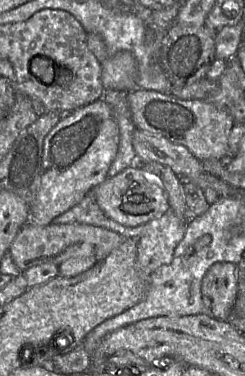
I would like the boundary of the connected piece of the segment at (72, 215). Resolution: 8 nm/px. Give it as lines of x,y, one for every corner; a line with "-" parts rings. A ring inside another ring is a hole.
93,189
88,191
86,195
73,207
54,218
52,223
81,223
103,227
120,234
124,238
131,239
137,239
144,228
144,226
124,226
107,217
96,202

